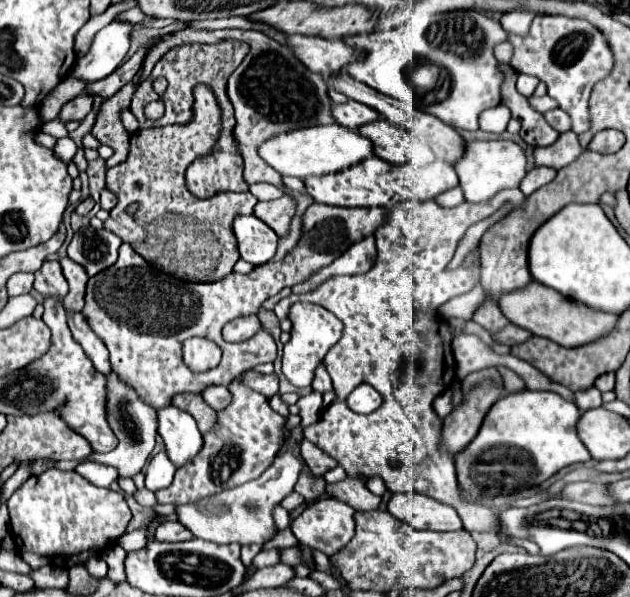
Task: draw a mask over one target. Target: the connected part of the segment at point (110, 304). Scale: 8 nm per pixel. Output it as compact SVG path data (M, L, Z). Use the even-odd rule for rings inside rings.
M315 202L303 216L303 238L285 260L257 266L251 274L231 272L211 284L177 280L147 264L131 244L121 244L117 262L89 278L83 316L93 332L107 344L113 372L121 382L131 386L151 408L167 408L177 394L201 394L209 386L229 386L241 372L263 362L273 362L277 358L277 346L265 330L245 342L233 344L223 340L221 328L237 316L255 314L261 304L281 288L305 282L311 274L337 260L347 248L375 234L385 222L387 208L339 208ZM191 336L205 336L219 344L223 358L217 368L193 374L183 364L181 344Z

